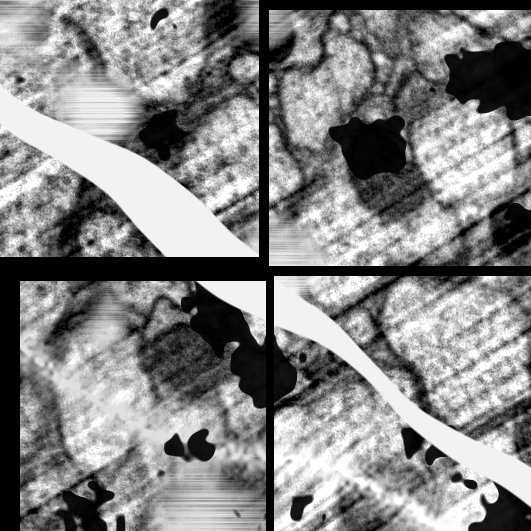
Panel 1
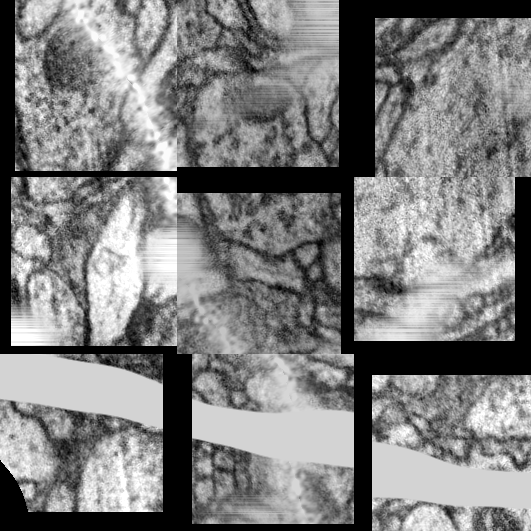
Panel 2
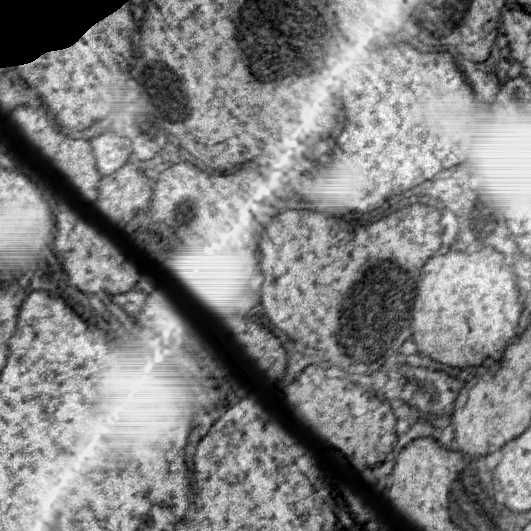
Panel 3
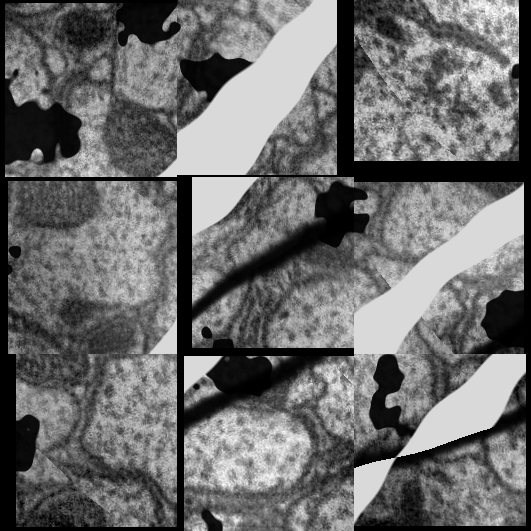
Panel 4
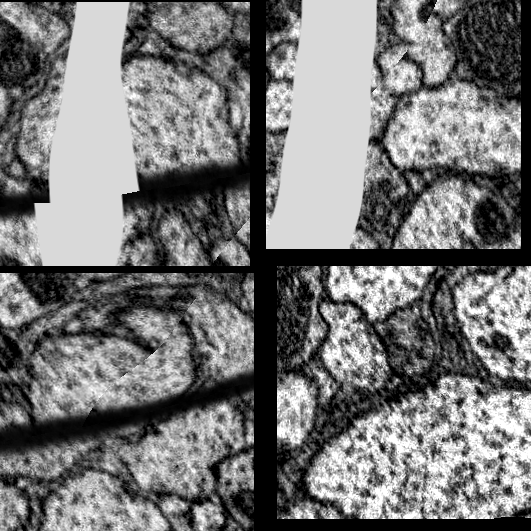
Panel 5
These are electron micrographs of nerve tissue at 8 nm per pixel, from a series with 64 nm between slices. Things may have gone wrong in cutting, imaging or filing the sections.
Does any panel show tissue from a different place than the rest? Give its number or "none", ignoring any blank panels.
2

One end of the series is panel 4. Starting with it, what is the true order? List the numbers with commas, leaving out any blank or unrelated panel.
4, 1, 3, 5

